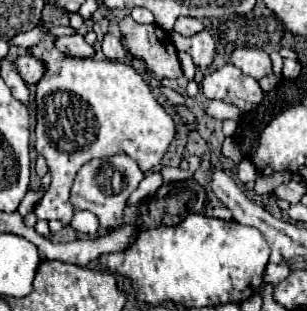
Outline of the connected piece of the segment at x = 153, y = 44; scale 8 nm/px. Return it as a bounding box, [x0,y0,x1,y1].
[119,16,183,80]

